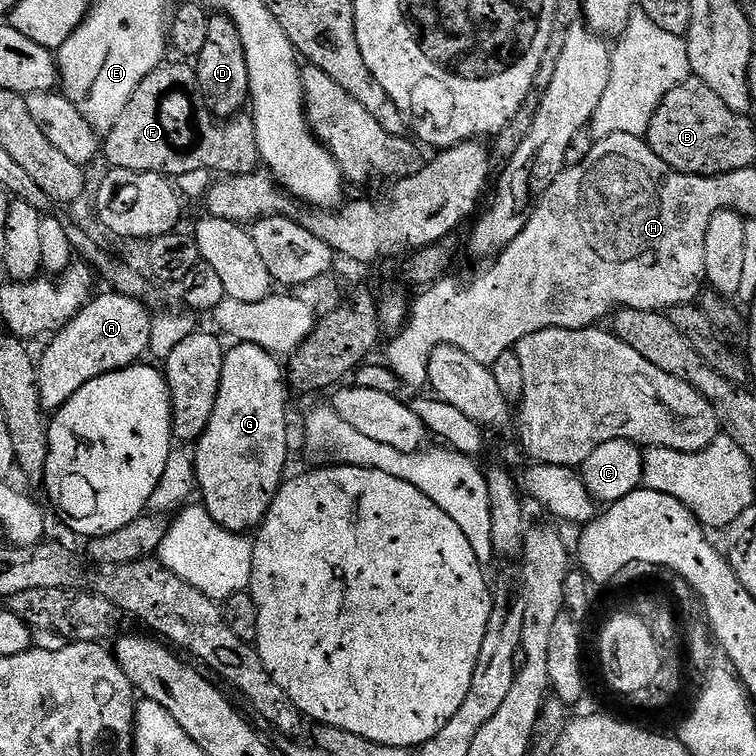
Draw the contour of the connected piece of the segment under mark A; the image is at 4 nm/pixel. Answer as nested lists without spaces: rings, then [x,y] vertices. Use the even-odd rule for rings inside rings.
[[[115,290],[107,291],[101,296],[93,295],[83,310],[47,341],[44,353],[38,356],[38,394],[45,413],[55,413],[71,396],[78,394],[86,382],[145,359],[153,313],[148,313],[143,299]]]

